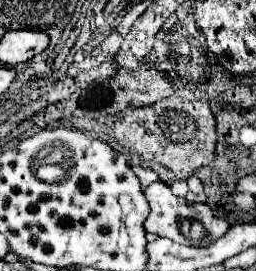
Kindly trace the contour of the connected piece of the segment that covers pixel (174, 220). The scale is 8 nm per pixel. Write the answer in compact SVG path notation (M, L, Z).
M154 182L144 190L144 196L150 202L150 216L148 216L148 224L146 224L146 232L156 234L156 236L164 236L170 238L178 244L190 244L190 246L208 246L212 244L216 238L220 238L230 224L224 218L216 218L212 214L212 210L204 204L204 202L186 202L180 196L174 196L170 186L166 186L164 182Z

